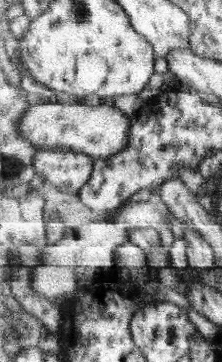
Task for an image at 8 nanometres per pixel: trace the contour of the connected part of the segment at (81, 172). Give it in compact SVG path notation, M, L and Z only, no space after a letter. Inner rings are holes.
M38 149L35 171L62 192L79 193L92 178L95 161L90 155L67 150Z

